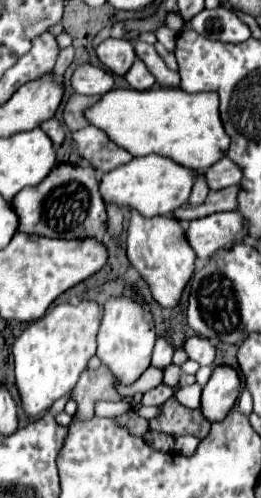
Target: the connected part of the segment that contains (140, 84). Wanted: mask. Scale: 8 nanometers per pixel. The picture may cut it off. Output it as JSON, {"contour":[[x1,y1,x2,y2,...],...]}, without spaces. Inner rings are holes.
{"contour":[[135,59,133,67,125,73,125,79,137,91,145,91,155,85,155,77,149,73,149,69,145,67,145,63,141,59]]}

